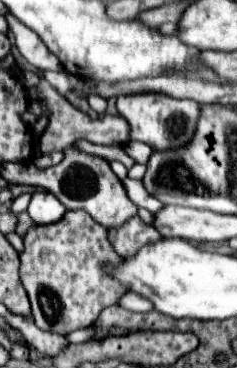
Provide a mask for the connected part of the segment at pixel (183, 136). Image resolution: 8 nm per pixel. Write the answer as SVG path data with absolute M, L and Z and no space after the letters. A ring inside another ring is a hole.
M138 93L138 95L120 95L116 101L118 113L130 123L130 139L142 141L156 149L176 149L190 141L194 135L194 125L200 113L200 105L188 99L174 101L162 93Z

